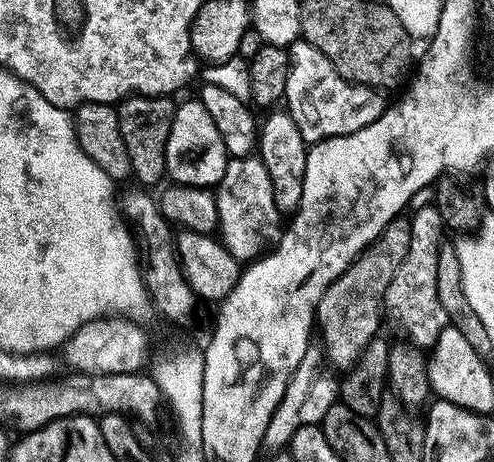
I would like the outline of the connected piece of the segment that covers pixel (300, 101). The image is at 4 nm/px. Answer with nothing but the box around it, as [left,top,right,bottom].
[284,41,384,145]

